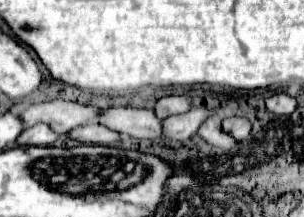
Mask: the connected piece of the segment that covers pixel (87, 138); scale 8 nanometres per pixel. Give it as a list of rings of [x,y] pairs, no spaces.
[[[90,123],[90,125],[82,125],[74,131],[66,133],[70,139],[78,141],[78,143],[86,143],[86,145],[116,145],[116,141],[120,139],[120,135],[116,131],[110,131],[104,125],[98,123]]]

